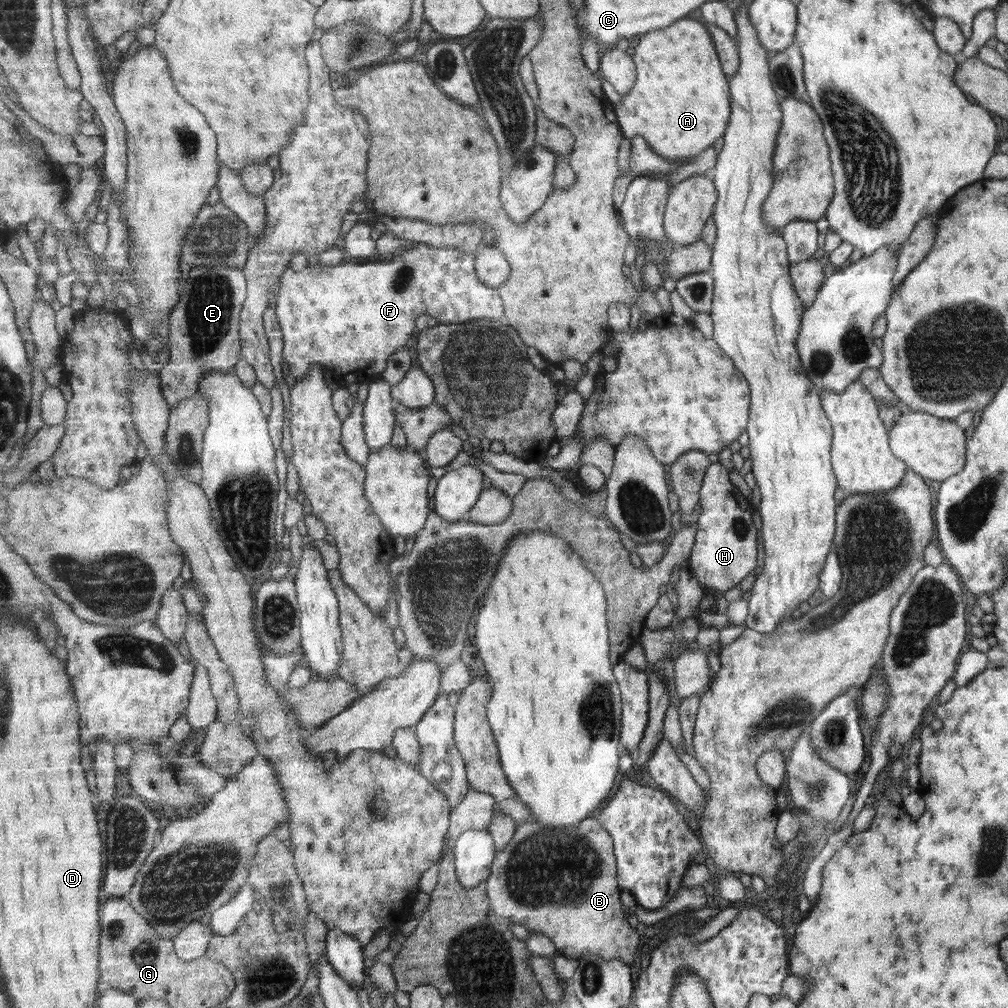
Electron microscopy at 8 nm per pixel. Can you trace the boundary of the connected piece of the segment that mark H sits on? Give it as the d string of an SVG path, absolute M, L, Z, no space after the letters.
M719 462L709 465L704 473L704 484L701 486L701 516L698 520L696 543L691 551L690 569L697 577L701 588L706 593L722 596L726 590L737 586L755 568L755 528L747 510L747 500L737 492L735 486L727 480L727 469Z

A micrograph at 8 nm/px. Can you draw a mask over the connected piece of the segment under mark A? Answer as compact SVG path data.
M685 18L667 28L645 33L632 55L638 72L636 85L621 98L622 106L616 111L624 136L629 140L637 135L644 136L653 150L667 160L695 158L709 148L713 140L721 138L725 124L728 124L730 98L715 51L711 35L697 20Z

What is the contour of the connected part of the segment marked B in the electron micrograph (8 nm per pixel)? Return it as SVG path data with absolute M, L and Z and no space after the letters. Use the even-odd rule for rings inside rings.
M598 817L584 818L585 822L580 822L579 825L571 825L566 827L551 827L541 824L539 821L532 823L525 823L518 825L513 840L509 842L507 847L503 848L503 851L499 851L496 854L495 862L491 870L491 877L487 879L485 884L488 886L488 898L490 905L495 914L504 916L509 919L513 924L521 924L526 927L530 932L537 932L546 934L556 946L556 949L560 954L567 956L567 958L580 959L587 954L597 954L605 959L613 960L614 958L620 958L625 964L633 964L635 960L635 954L639 950L639 944L641 944L641 934L637 932L629 920L627 920L628 914L626 908L621 902L621 888L618 885L618 861L616 858L616 851L614 848L613 836L605 829L600 823Z

